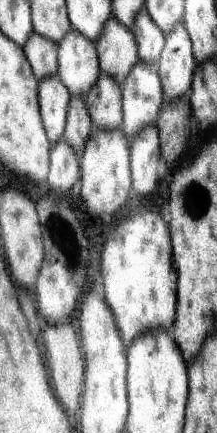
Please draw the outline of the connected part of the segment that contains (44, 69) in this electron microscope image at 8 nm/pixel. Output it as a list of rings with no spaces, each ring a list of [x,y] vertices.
[[[33,32],[25,42],[23,51],[37,81],[57,72],[56,43]]]

